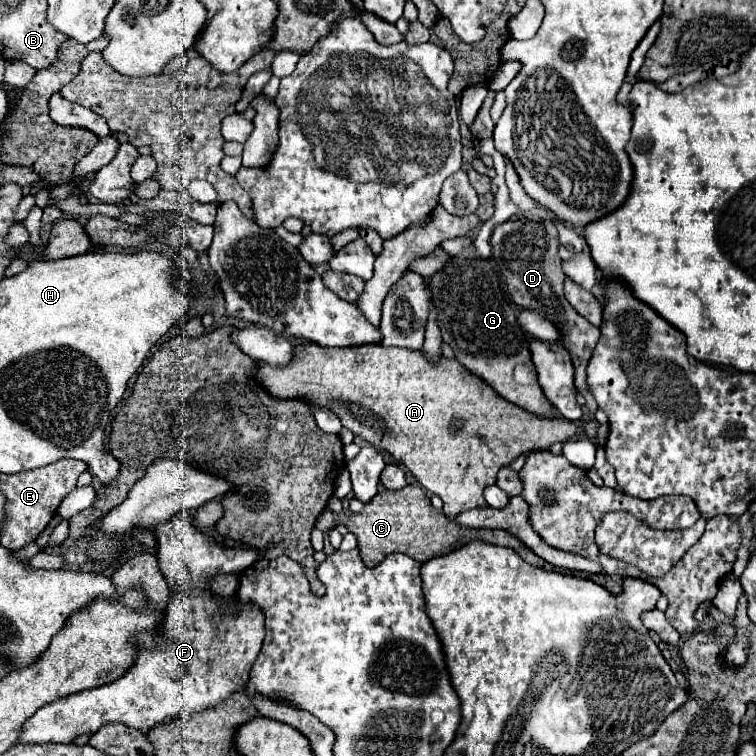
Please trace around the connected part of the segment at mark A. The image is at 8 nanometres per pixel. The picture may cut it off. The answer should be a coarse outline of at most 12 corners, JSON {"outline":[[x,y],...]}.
{"outline":[[296,347],[256,377],[336,411],[444,513],[578,425],[442,355]]}

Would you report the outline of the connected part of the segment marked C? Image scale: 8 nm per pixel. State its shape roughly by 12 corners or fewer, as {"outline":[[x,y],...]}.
{"outline":[[420,485],[380,491],[344,523],[368,567],[390,553],[424,563],[480,539],[544,567],[502,529],[468,529],[436,511]]}

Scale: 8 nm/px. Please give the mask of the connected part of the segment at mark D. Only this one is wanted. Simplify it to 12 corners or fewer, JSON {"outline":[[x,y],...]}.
{"outline":[[506,221],[492,257],[512,301],[560,331],[586,409],[586,365],[600,337],[564,297],[554,221]]}

